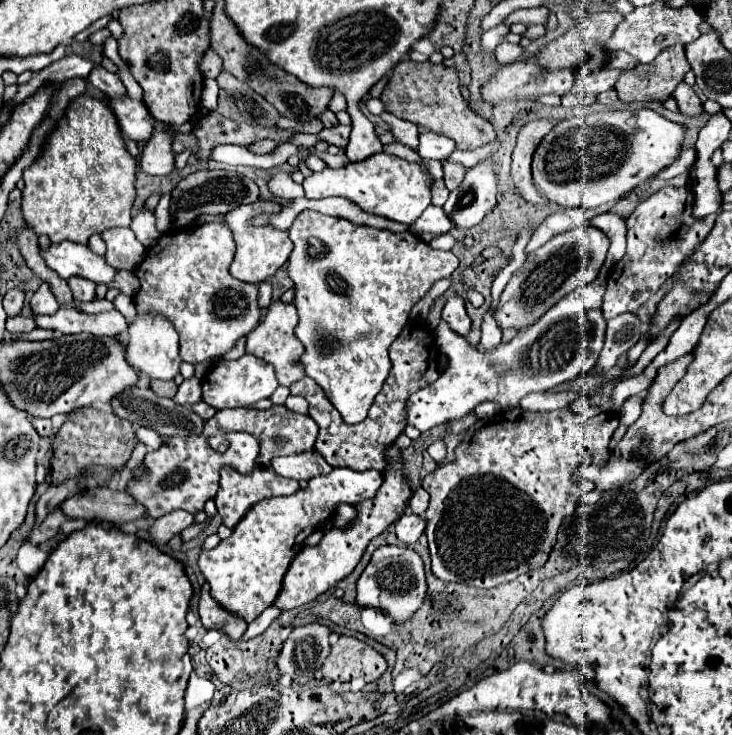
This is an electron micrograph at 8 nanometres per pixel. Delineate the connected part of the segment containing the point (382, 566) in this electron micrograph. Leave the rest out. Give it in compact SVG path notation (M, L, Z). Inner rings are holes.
M380 546L356 582L356 604L360 608L376 608L388 614L396 624L402 624L410 620L422 606L426 590L428 586L424 576L424 562L412 548Z

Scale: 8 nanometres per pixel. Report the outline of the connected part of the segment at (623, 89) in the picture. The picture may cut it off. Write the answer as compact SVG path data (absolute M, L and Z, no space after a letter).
M674 44L666 50L662 50L662 54L656 56L656 60L652 60L650 64L640 64L630 72L622 72L620 78L614 84L614 90L618 92L618 98L626 104L630 102L666 102L672 92L676 90L676 86L682 82L684 74L690 70L690 64L684 56L684 46L682 44Z

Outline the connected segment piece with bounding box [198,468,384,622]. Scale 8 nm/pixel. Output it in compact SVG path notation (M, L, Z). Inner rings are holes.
M334 468L326 476L310 478L308 486L278 498L266 498L250 508L250 512L236 524L232 534L212 550L202 550L198 568L210 584L210 596L230 614L252 622L264 608L268 608L282 586L288 564L300 552L306 536L322 530L326 520L334 518L340 504L360 504L374 498L382 486L378 470L348 470Z

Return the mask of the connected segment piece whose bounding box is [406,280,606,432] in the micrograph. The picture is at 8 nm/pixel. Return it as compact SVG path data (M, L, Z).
M594 280L570 292L534 324L526 326L522 332L518 330L510 342L500 342L492 350L484 350L482 346L474 348L466 338L450 332L450 328L440 322L436 328L436 346L446 352L448 368L438 380L410 396L406 408L408 424L426 432L466 416L482 402L496 402L502 410L516 408L526 394L550 390L590 370L604 344L606 320L602 320L600 310L604 288L600 280Z

